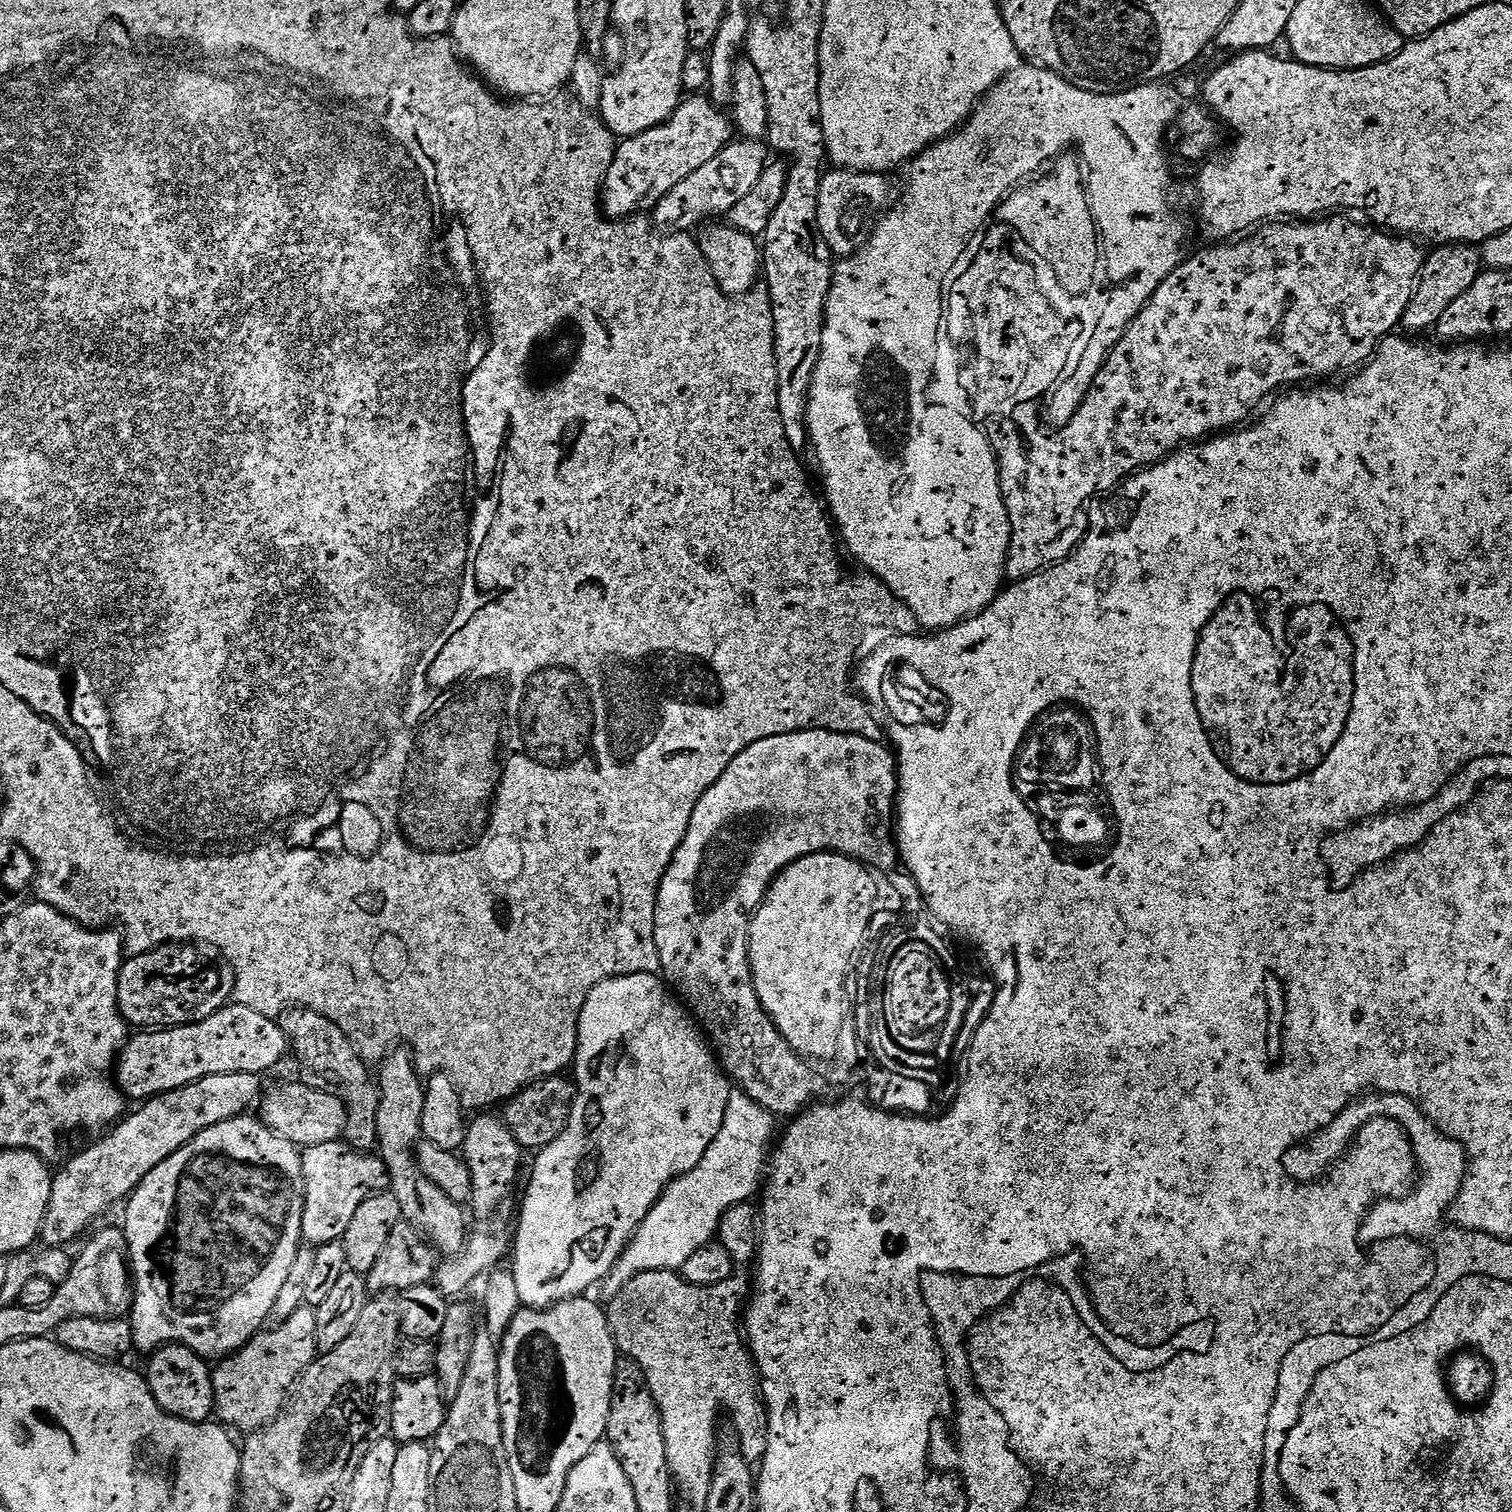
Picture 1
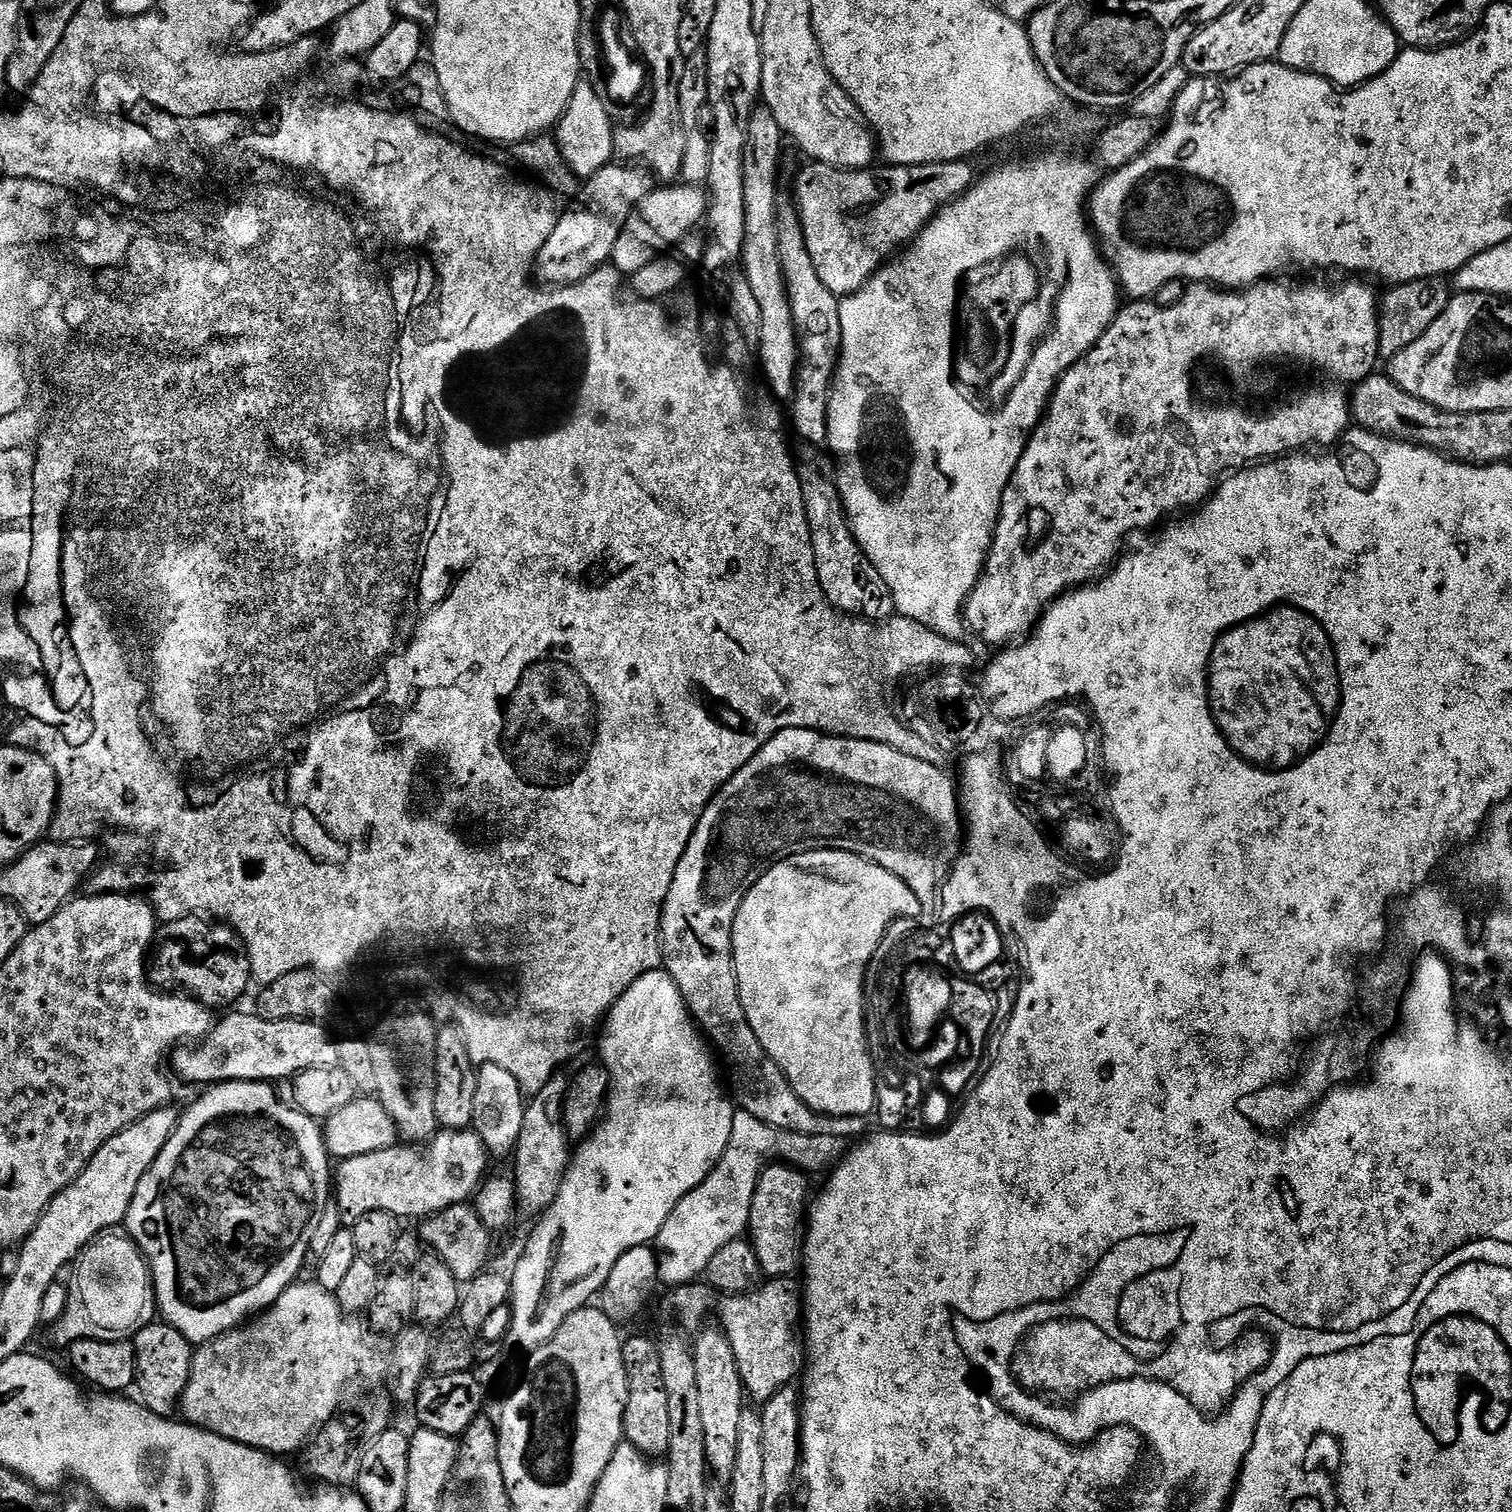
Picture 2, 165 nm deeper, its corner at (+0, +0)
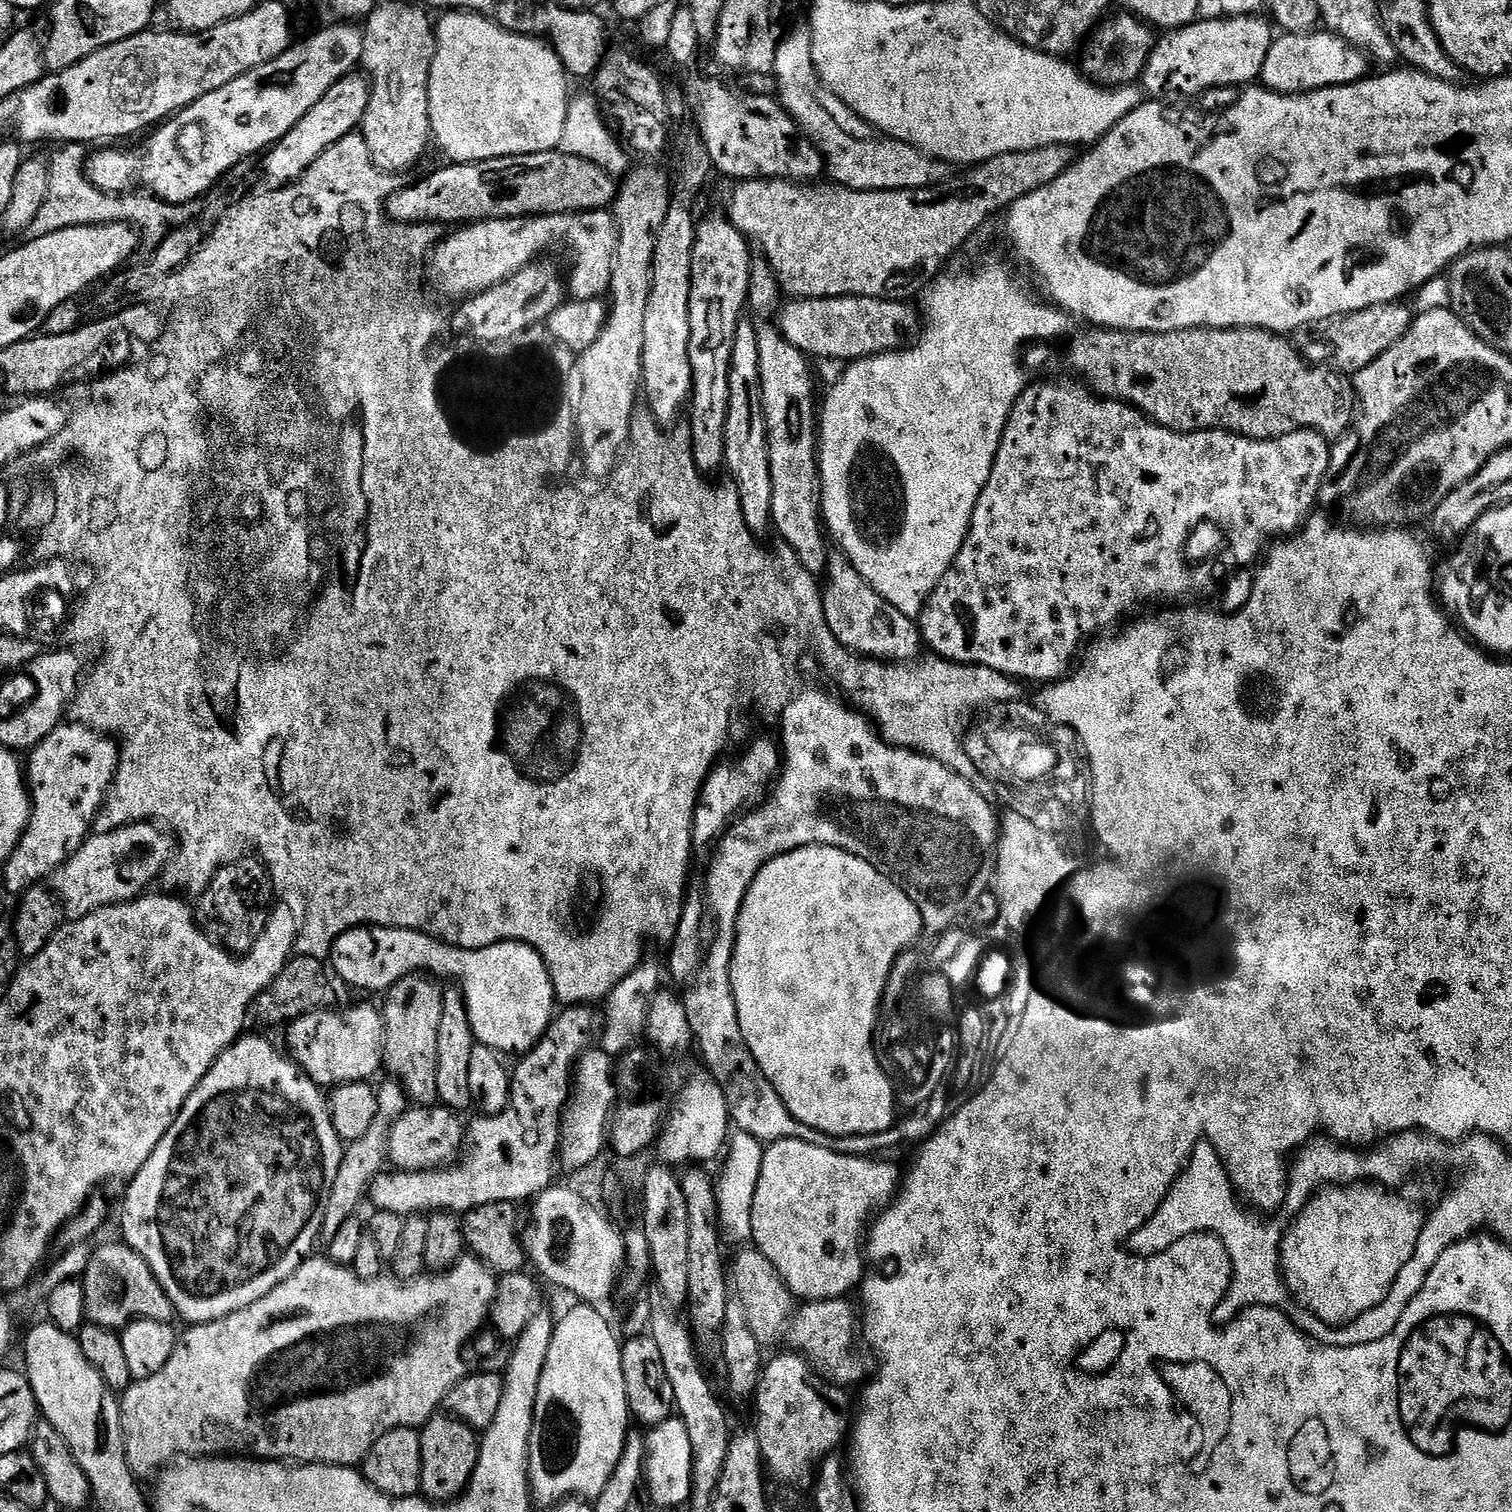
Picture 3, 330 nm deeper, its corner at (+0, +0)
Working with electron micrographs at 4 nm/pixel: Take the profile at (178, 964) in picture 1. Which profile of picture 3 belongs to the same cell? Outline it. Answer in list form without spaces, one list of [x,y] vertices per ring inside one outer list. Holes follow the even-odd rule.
[[[237,855],[216,870],[208,889],[199,893],[194,904],[196,923],[201,930],[215,938],[233,956],[242,958],[262,938],[268,925],[274,885],[264,861],[255,855]]]

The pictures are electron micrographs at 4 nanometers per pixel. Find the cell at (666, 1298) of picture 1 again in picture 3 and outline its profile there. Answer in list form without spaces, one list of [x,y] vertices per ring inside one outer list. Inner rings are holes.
[[[841,1298],[839,1300],[813,1300],[801,1303],[795,1309],[786,1336],[789,1341],[792,1339],[793,1345],[791,1344],[791,1347],[803,1353],[821,1373],[826,1374],[831,1383],[841,1386],[849,1386],[848,1384],[860,1386],[869,1379],[870,1374],[875,1373],[878,1360],[875,1355],[869,1354],[863,1347],[861,1347],[862,1349],[856,1348],[856,1336],[858,1340],[858,1308],[857,1305],[855,1308],[850,1301],[851,1299]]]

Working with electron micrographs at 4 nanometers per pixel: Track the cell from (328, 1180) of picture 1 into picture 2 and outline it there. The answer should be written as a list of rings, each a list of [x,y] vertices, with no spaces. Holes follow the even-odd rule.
[[[471,1130],[437,1131],[423,1150],[416,1146],[397,1146],[341,1160],[334,1168],[334,1202],[340,1211],[340,1223],[351,1226],[362,1218],[362,1214],[372,1214],[374,1210],[386,1210],[401,1218],[435,1216],[450,1206],[471,1201],[489,1175],[488,1163],[490,1157],[486,1146],[478,1134]]]

